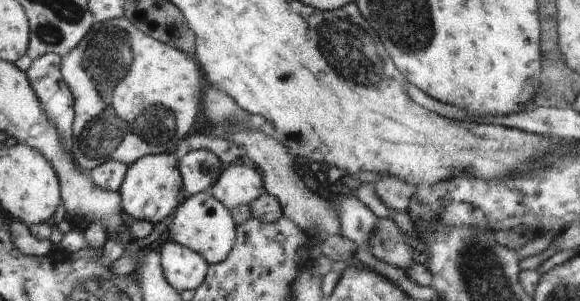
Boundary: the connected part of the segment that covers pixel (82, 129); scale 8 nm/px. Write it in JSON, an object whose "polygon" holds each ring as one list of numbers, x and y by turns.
{"polygon":[[125,16,119,19,110,19,99,23,94,23,91,29,86,33,86,36,72,49,61,57,61,75,64,82,68,85,72,96,74,97,74,118,72,125,71,147,69,152,73,160,84,171,91,171,93,167,98,166,106,161,118,161,126,166,133,165,139,158,146,155,155,155,158,153,172,152,176,148,176,142,180,138,187,136,192,126,198,111,201,112,200,104,205,86,204,74,196,59,191,59,185,52,178,50,176,47,164,44,150,35,144,34,138,27,135,27,131,22,126,20]]}

